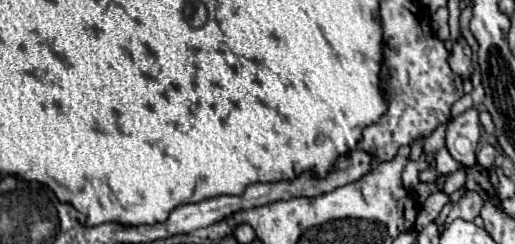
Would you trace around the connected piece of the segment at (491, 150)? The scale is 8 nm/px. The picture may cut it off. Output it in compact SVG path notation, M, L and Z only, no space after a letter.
M485 145L481 151L479 151L479 157L477 157L477 163L481 165L481 167L487 167L489 171L491 171L491 167L493 167L493 161L495 161L495 157L497 157L497 149L493 147L493 145Z

